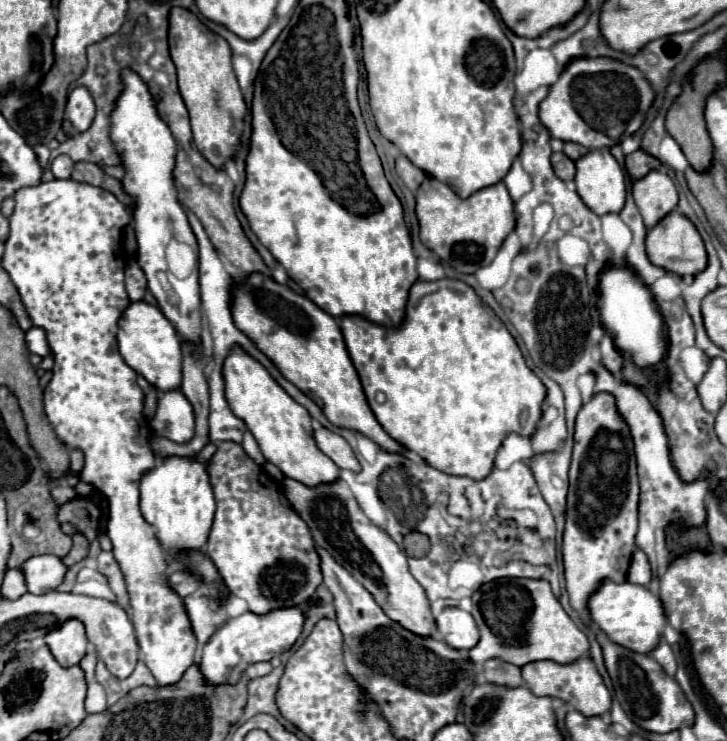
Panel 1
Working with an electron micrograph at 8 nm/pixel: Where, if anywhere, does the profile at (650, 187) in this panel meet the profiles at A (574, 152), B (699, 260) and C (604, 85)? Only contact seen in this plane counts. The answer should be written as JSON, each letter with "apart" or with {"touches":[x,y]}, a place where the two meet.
{"A":"apart","B":{"touches":[662,219]},"C":"apart"}

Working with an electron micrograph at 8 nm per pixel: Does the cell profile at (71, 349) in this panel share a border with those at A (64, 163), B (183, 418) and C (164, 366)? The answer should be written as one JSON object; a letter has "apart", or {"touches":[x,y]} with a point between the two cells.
{"A":{"touches":[62,179]},"B":{"touches":[150,429]},"C":{"touches":[117,343]}}

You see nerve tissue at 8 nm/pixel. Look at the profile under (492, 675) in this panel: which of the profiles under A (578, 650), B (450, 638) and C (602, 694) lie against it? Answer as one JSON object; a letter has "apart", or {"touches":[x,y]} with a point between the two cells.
{"A":{"touches":[505,661]},"B":"apart","C":{"touches":[522,676]}}

